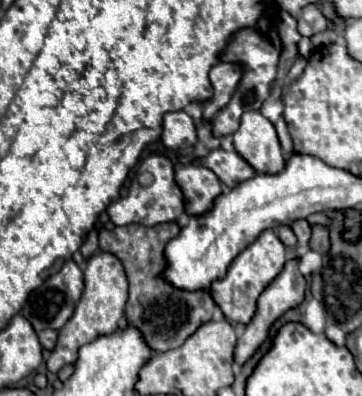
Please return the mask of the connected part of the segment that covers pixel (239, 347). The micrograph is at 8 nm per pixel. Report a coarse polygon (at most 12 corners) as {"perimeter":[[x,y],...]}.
{"perimeter":[[296,259],[260,295],[256,315],[234,349],[244,363],[268,339],[270,327],[304,299]]}

